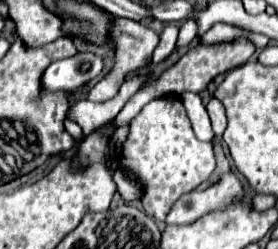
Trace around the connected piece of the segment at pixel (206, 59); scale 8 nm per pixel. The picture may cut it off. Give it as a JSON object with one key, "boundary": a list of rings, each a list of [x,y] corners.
{"boundary":[[[238,38],[238,40],[232,40],[232,42],[220,42],[220,44],[212,44],[212,46],[196,46],[192,50],[188,50],[172,68],[168,68],[160,78],[156,78],[154,82],[150,82],[150,86],[146,86],[144,90],[138,90],[128,102],[126,106],[122,108],[122,112],[118,114],[116,118],[116,126],[124,126],[128,124],[140,110],[142,106],[146,106],[150,100],[154,98],[160,98],[162,94],[182,94],[182,92],[202,92],[206,90],[206,86],[222,72],[226,70],[232,70],[232,68],[238,68],[242,66],[252,54],[254,54],[256,46],[252,42],[248,42],[246,38]]]}

